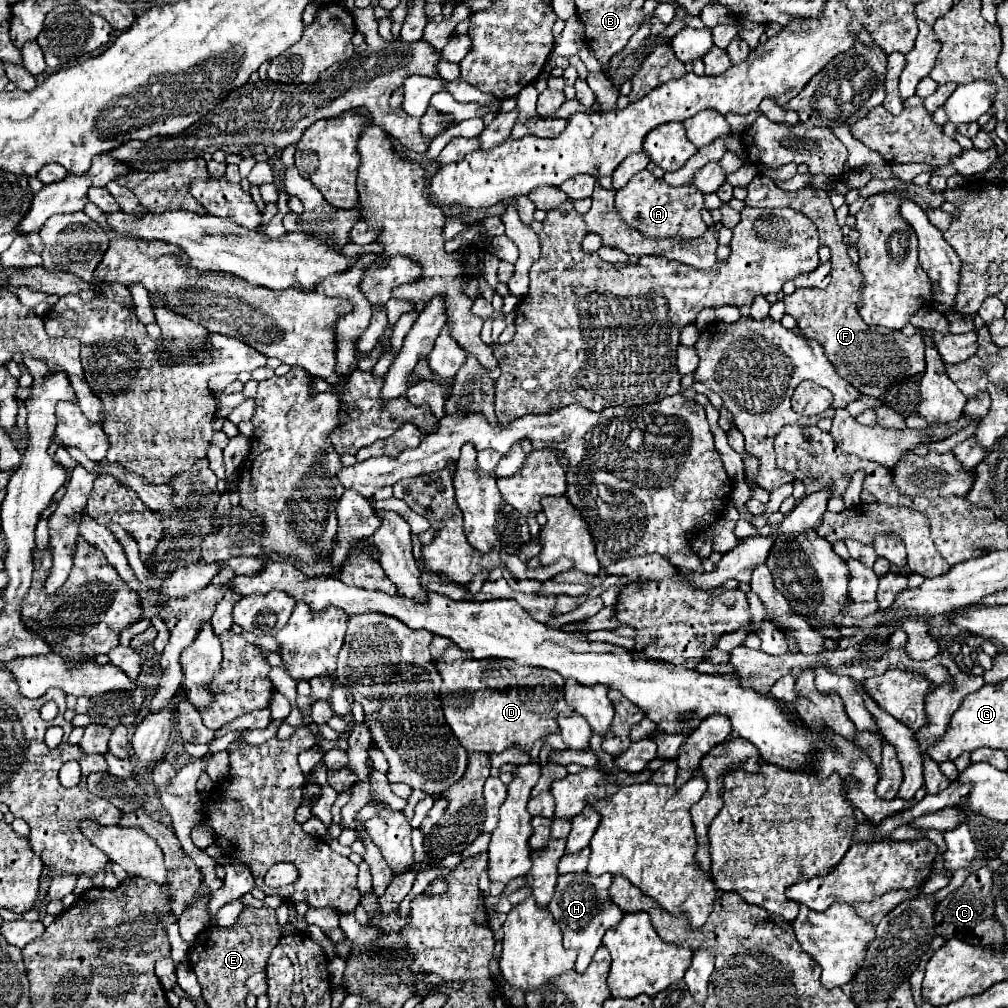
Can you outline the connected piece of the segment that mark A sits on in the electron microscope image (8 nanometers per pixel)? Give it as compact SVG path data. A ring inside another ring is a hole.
M638 172L622 190L616 192L616 210L620 218L642 236L648 238L678 238L680 242L688 242L700 238L708 226L704 224L700 212L704 208L704 194L692 190L690 186L668 186L664 180L654 178L650 172Z

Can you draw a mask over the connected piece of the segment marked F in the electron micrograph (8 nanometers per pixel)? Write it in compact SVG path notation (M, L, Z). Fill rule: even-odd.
M756 176L748 184L748 196L746 206L752 208L794 208L802 214L806 214L820 232L820 244L828 246L832 250L832 282L826 290L818 288L798 288L794 294L784 296L786 314L790 314L796 322L802 334L806 338L816 340L824 346L826 358L834 364L836 372L846 378L856 390L860 390L866 396L878 398L888 386L898 382L904 374L914 376L924 372L924 340L920 334L914 334L912 338L904 336L902 332L890 332L890 330L870 330L866 322L862 322L856 302L858 302L858 286L862 284L862 276L858 272L858 266L848 258L844 244L844 236L840 232L840 226L834 216L834 208L830 202L830 196L822 188L806 186L796 192L784 192L776 186L774 180L766 176Z

